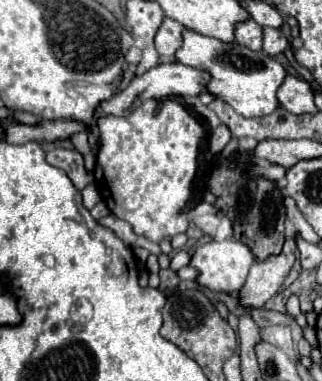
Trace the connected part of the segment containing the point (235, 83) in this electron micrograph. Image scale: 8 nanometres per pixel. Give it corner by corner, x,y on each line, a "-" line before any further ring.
184,30
184,44
176,52
176,60
200,70
208,70
212,74
212,80
206,84
206,90
216,98
228,102
238,114
246,118
272,114
280,106
276,92
286,78
286,70
280,62
276,62
276,58
266,56
264,52
248,50
236,42
224,44
216,38

